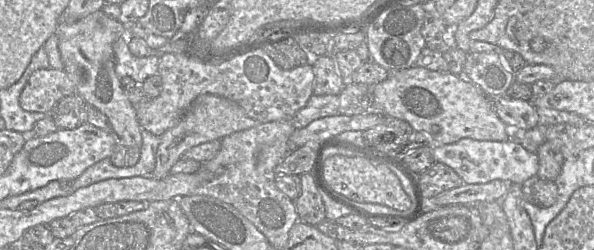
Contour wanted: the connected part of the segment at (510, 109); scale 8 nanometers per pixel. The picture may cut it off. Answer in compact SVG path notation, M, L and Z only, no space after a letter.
M506 94L491 99L496 114L512 131L528 131L539 127L538 114L531 101L511 99Z

